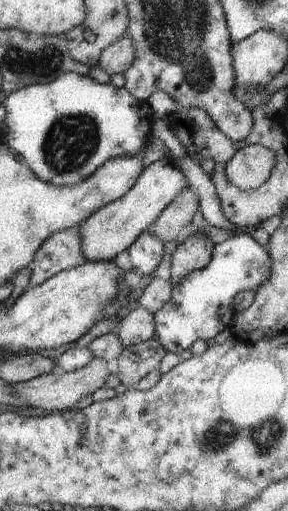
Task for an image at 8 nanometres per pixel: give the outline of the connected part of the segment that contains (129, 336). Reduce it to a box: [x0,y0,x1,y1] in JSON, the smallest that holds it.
[114,305,155,348]

